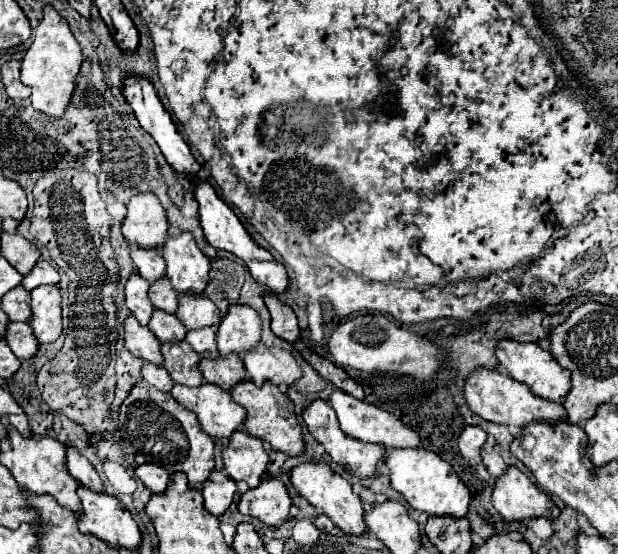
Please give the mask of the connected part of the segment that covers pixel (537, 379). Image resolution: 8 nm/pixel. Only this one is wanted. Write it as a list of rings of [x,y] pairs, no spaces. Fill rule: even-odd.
[[[501,340],[495,350],[501,370],[509,374],[513,380],[523,382],[531,388],[531,392],[539,398],[551,400],[551,402],[563,402],[571,388],[571,372],[561,368],[557,360],[551,356],[549,350],[543,350],[535,342],[515,342],[515,340]]]

